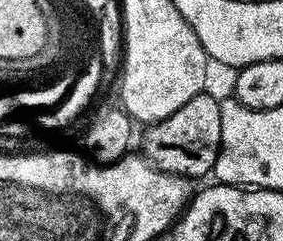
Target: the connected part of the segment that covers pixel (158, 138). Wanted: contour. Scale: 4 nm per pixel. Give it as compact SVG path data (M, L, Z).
M209 93L194 96L182 109L170 117L151 124L144 135L143 154L151 159L154 166L175 175L182 175L189 181L195 181L216 166L222 141L221 100Z

